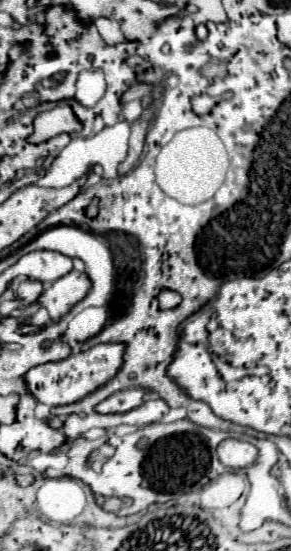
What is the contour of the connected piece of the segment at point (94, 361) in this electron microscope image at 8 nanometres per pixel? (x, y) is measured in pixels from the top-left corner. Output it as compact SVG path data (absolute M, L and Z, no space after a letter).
M101 343L87 351L77 351L63 361L37 365L25 373L27 389L39 403L45 403L49 407L75 403L116 375L123 364L124 350L125 345L122 343Z

